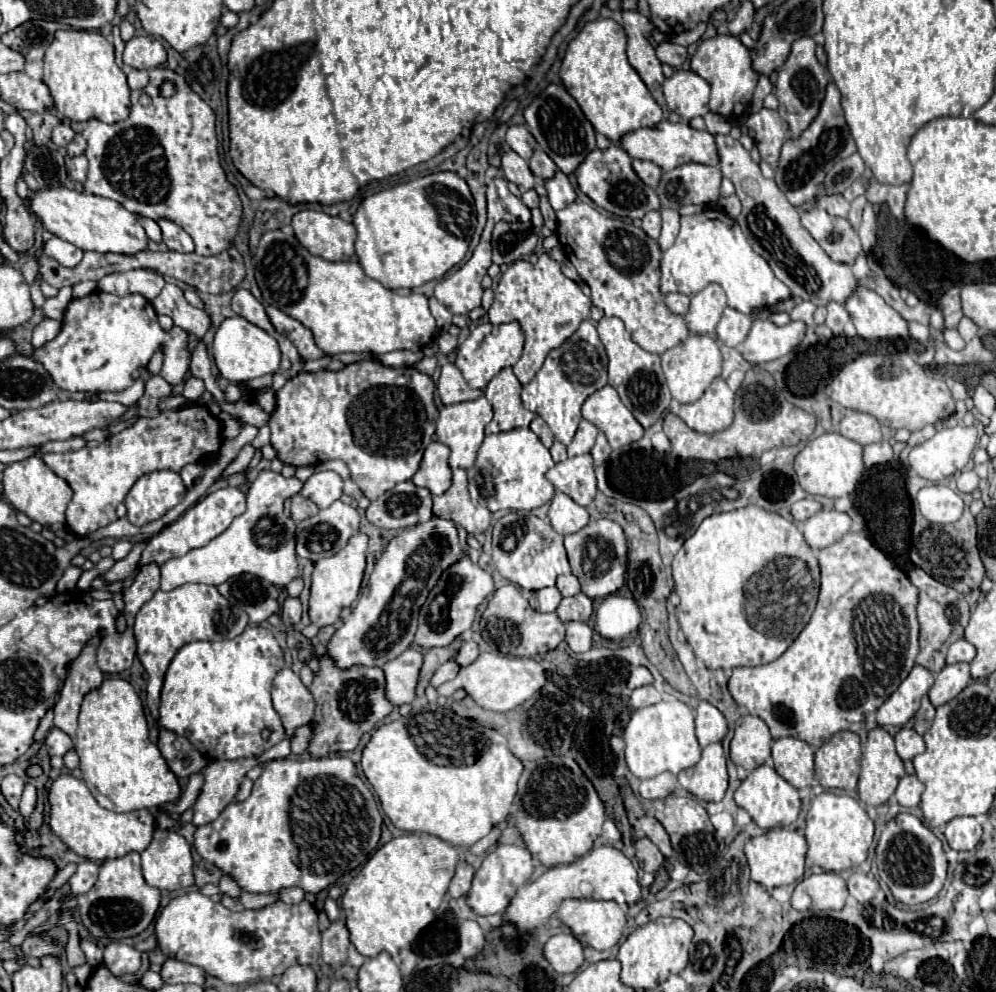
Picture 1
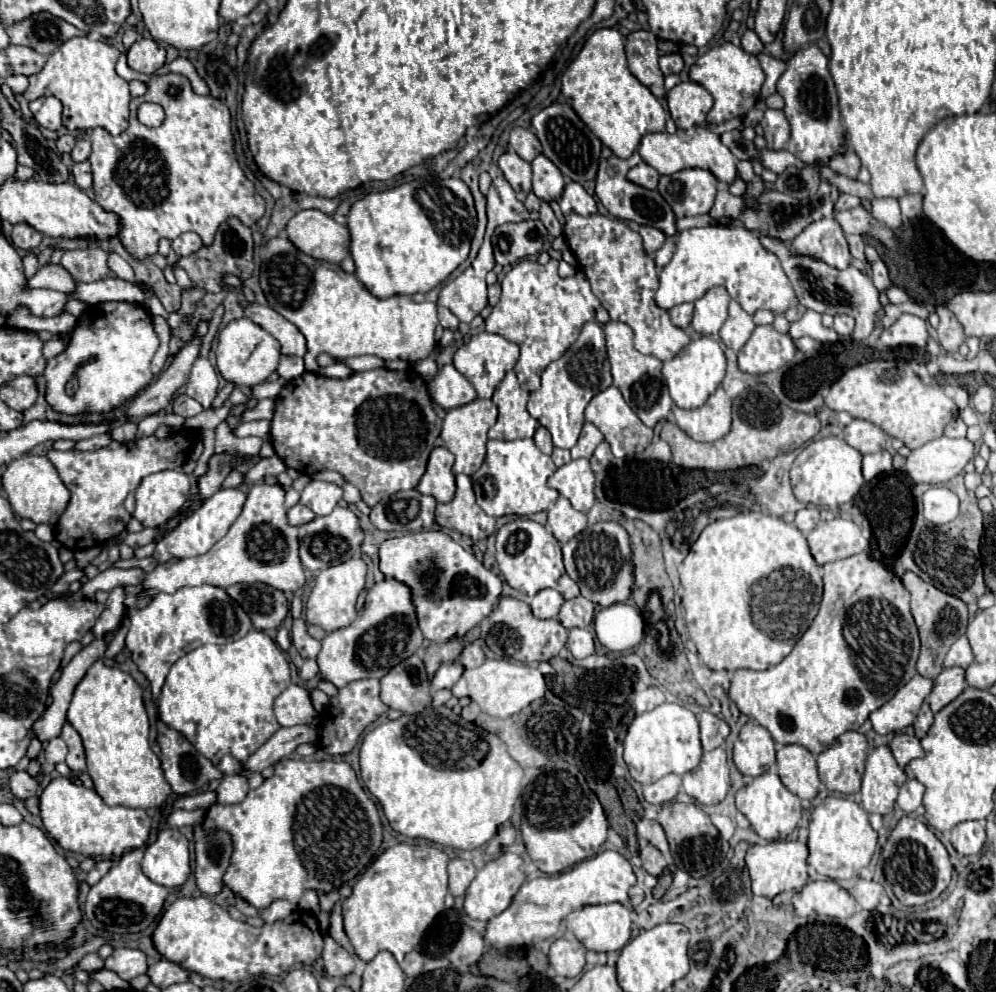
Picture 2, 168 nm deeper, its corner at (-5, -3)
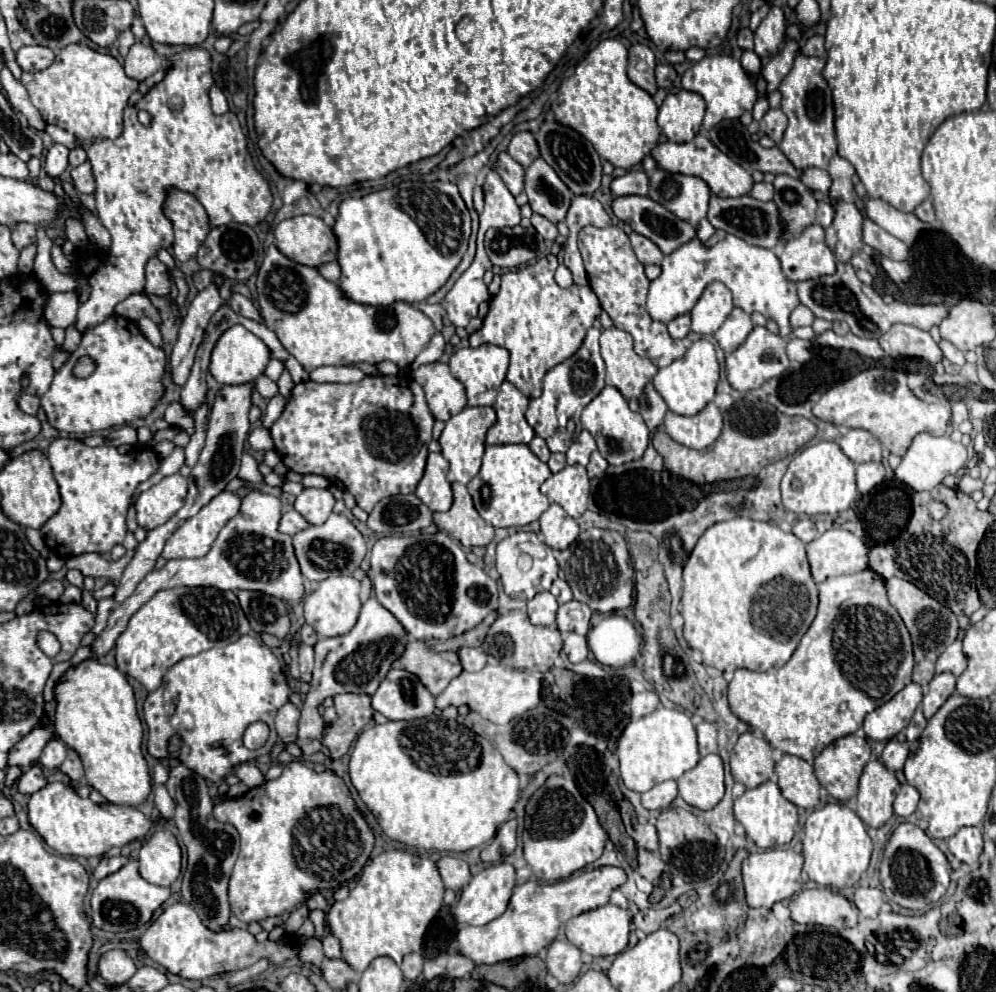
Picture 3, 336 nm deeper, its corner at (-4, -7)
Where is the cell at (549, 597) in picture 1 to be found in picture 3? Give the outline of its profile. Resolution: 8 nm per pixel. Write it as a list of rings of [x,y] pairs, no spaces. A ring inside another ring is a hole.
[[[539,592],[527,602],[527,612],[535,626],[553,626],[557,608],[557,598],[551,592]]]

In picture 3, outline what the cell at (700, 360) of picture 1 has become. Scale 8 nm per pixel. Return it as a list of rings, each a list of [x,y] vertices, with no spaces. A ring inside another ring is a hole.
[[[701,338],[691,344],[691,348],[685,352],[683,358],[661,368],[653,378],[653,384],[655,390],[661,394],[661,398],[665,400],[665,404],[669,406],[669,410],[673,410],[675,414],[693,416],[713,400],[717,380],[719,380],[719,362],[715,358],[715,348],[709,340]]]

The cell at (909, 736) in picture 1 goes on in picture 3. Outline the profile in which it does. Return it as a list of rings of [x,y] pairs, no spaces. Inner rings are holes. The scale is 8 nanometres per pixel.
[[[889,740],[881,752],[881,762],[885,764],[885,768],[889,768],[891,772],[903,770],[903,764],[909,756],[909,744],[907,742],[899,742],[899,740]]]

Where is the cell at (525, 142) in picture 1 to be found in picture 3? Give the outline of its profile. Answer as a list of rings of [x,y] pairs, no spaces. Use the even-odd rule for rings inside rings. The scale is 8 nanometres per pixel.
[[[517,132],[517,134],[511,138],[511,144],[509,144],[507,152],[509,152],[523,168],[527,168],[533,160],[539,158],[539,148],[537,148],[537,142],[535,142],[535,138],[533,138],[531,132]]]

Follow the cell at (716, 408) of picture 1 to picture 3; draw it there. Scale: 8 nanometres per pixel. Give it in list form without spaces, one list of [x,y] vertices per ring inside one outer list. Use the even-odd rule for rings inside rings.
[[[713,402],[695,416],[681,416],[671,410],[665,414],[665,432],[669,434],[669,438],[693,450],[703,450],[711,446],[721,434],[721,428],[723,418]]]

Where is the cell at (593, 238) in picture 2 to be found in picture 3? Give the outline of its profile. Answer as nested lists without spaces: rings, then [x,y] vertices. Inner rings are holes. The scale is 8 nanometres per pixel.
[[[587,226],[579,232],[579,250],[585,262],[585,270],[589,276],[589,286],[597,294],[601,308],[611,316],[613,324],[625,332],[629,332],[635,340],[635,352],[647,360],[651,360],[659,370],[669,366],[673,360],[685,354],[683,340],[675,340],[669,336],[667,326],[651,320],[645,310],[645,298],[649,290],[649,280],[643,272],[643,264],[637,260],[627,234],[619,226],[595,228]]]

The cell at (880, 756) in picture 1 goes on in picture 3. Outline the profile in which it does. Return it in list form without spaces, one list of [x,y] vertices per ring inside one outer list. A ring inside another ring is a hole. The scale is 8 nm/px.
[[[871,760],[861,774],[857,794],[857,816],[869,828],[881,828],[893,816],[893,800],[899,782],[879,760]]]

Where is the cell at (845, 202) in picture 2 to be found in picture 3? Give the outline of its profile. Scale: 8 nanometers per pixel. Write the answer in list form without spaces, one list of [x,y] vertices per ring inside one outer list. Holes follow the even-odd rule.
[[[819,202],[817,204],[817,224],[827,228],[833,222],[833,206],[829,202]]]

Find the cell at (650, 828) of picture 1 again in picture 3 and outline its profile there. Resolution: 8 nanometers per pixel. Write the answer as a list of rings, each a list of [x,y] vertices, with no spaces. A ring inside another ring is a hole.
[[[637,824],[633,838],[637,840],[637,844],[639,844],[641,848],[647,848],[647,850],[657,850],[657,848],[659,848],[657,830],[655,830],[655,826],[651,826],[651,824],[645,824],[645,826]]]

